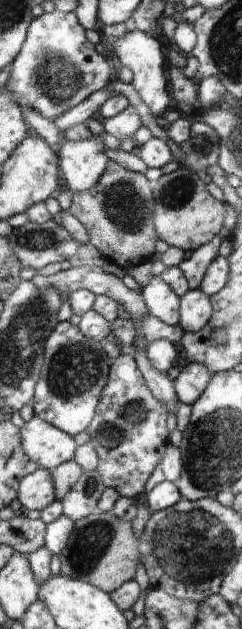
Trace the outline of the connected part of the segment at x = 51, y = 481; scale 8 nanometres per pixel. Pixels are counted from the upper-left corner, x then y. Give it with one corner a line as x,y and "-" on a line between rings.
38,468
33,474
24,477
19,499
28,510
41,512
51,505
56,500
56,483
51,471

